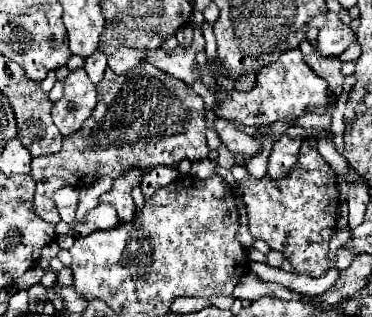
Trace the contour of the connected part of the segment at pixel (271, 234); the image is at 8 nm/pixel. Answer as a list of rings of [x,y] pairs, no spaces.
[[[306,139],[300,147],[298,163],[292,167],[292,173],[284,179],[254,179],[250,175],[240,183],[242,197],[250,217],[248,227],[252,237],[264,239],[270,245],[270,249],[282,251],[286,259],[294,265],[296,273],[308,277],[322,277],[330,267],[330,233],[336,225],[336,205],[340,201],[338,177],[316,147],[318,139]]]

